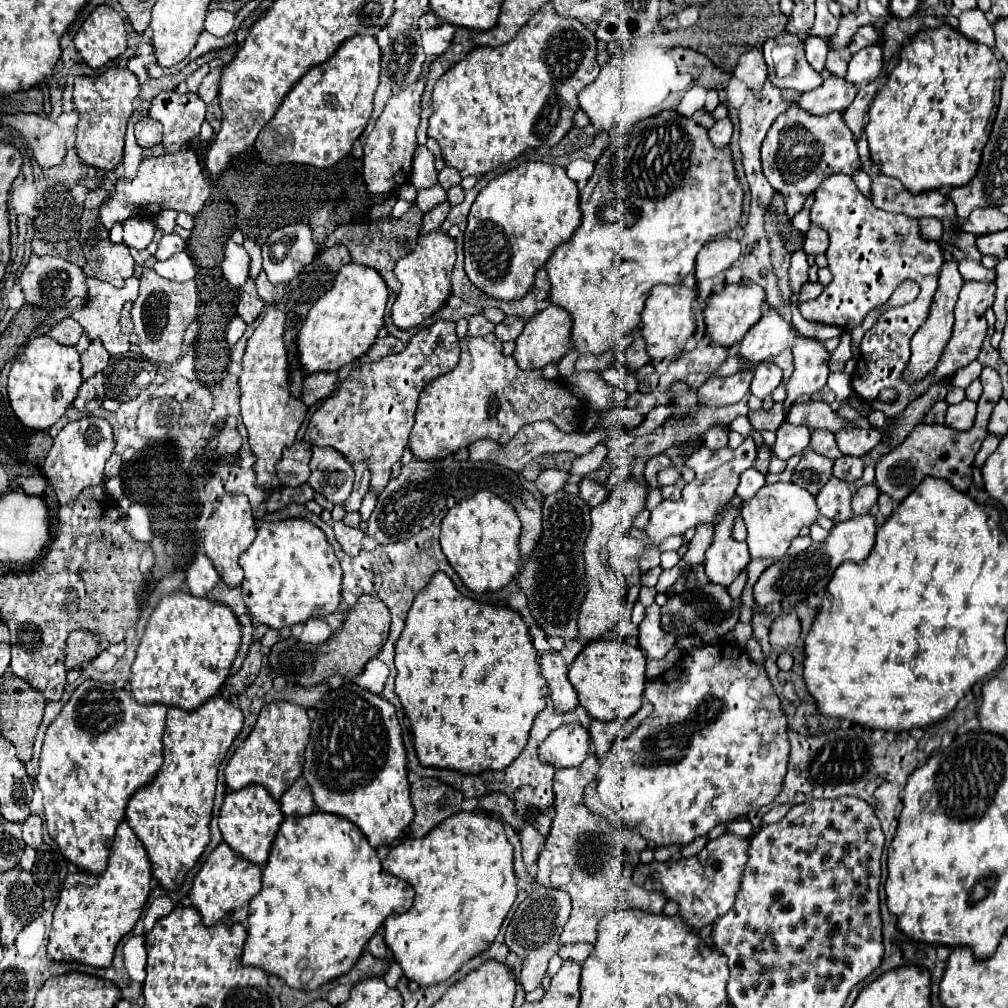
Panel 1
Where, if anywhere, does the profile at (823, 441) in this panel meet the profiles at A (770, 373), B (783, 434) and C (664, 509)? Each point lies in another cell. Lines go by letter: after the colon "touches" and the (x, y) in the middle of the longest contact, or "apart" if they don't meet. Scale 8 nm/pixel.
A: apart
B: touches (809, 438)
C: apart

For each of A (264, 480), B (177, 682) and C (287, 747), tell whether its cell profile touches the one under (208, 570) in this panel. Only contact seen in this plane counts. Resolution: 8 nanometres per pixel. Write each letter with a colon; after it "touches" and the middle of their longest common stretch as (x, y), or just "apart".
A: apart
B: touches (194, 594)
C: apart

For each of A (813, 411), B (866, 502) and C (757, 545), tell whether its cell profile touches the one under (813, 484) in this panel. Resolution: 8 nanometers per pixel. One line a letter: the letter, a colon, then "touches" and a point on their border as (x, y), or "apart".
A: apart
B: apart
C: touches (803, 487)

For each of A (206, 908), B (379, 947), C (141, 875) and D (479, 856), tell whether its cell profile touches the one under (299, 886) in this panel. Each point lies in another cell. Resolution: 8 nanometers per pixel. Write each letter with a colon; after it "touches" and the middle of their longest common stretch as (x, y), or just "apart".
A: touches (255, 895)
B: touches (369, 939)
C: apart
D: touches (408, 883)

